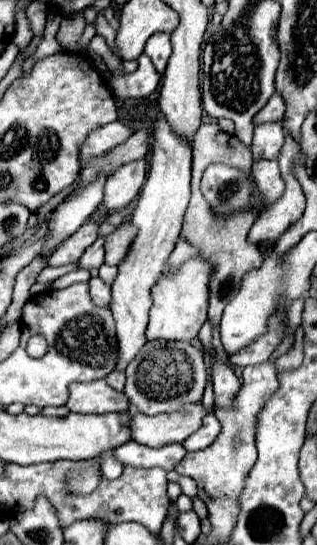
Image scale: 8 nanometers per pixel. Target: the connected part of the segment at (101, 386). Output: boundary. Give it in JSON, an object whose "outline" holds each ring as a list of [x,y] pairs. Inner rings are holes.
{"outline":[[[104,379],[70,383],[66,407],[74,413],[128,413],[130,401],[122,391],[112,389]]]}

